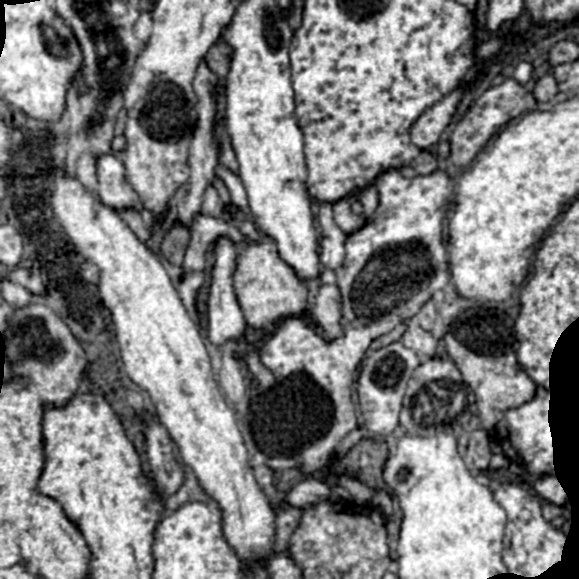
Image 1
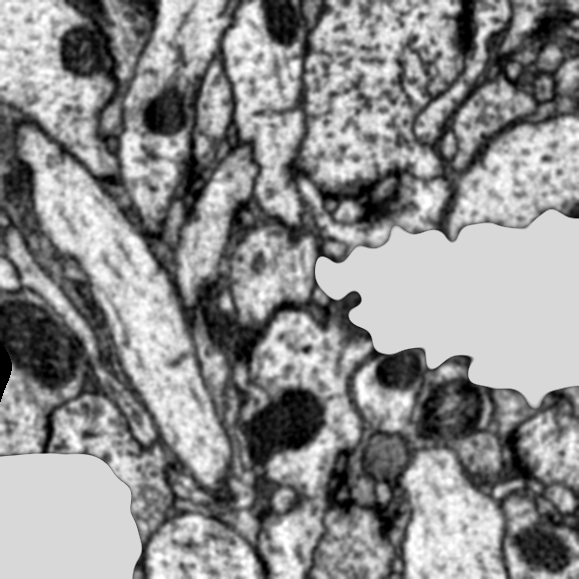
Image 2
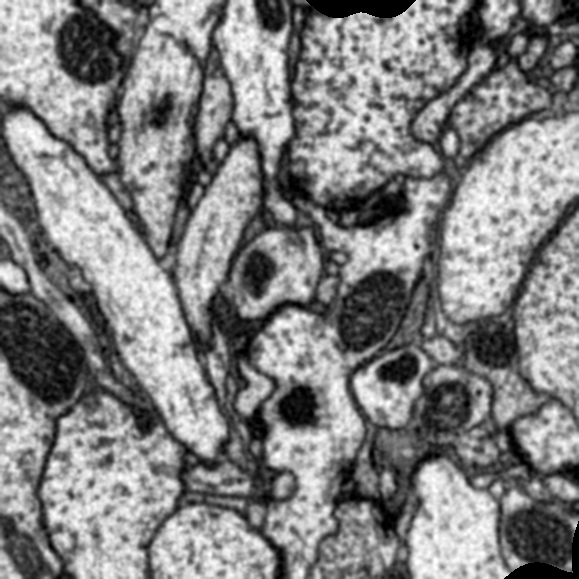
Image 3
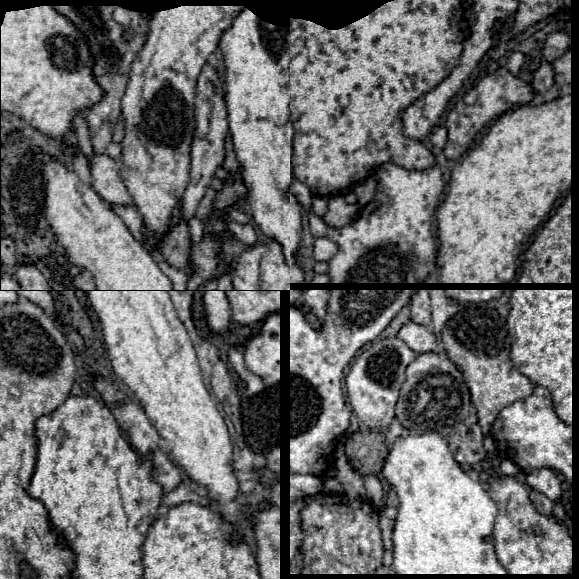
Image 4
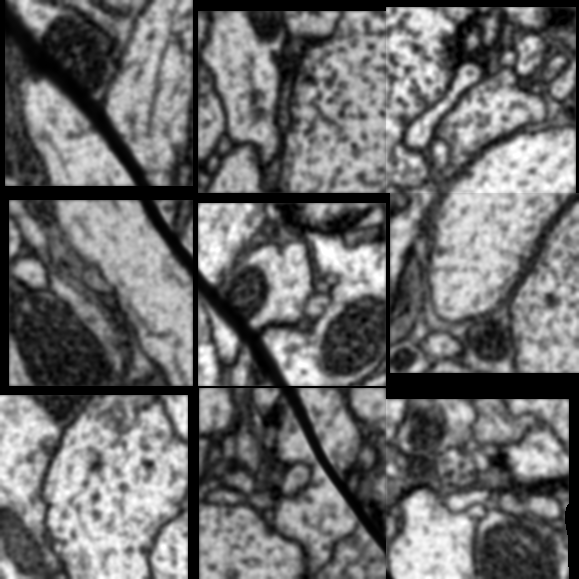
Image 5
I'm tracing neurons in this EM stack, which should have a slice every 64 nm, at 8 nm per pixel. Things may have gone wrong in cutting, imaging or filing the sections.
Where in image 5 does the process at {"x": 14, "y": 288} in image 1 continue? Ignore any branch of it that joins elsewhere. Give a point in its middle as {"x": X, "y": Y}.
{"x": 29, "y": 270}

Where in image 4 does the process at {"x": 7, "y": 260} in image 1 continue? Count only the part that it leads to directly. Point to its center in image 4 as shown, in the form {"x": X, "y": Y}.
{"x": 6, "y": 251}

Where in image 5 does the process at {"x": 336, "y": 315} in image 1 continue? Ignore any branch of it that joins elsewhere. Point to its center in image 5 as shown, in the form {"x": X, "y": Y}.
{"x": 318, "y": 303}

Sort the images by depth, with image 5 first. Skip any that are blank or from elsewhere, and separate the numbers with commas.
5, 3, 2, 4, 1

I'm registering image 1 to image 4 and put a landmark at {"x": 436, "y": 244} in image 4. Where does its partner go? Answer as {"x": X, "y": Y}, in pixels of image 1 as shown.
{"x": 444, "y": 251}

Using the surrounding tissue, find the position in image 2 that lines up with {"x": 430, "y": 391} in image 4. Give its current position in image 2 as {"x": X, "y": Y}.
{"x": 445, "y": 399}

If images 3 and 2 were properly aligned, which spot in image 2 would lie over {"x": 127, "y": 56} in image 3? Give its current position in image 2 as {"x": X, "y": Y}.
{"x": 133, "y": 61}

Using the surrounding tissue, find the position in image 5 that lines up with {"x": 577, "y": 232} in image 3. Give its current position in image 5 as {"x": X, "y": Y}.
{"x": 578, "y": 220}

